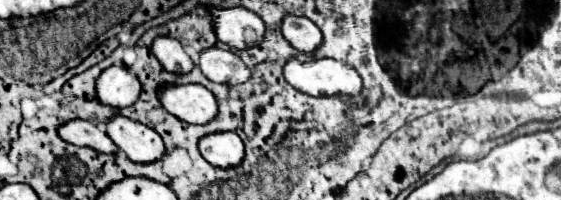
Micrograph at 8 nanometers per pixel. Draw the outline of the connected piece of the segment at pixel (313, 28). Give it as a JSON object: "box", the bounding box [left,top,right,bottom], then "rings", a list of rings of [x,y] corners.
{"box":[282,16,322,56],"rings":[[[298,16],[286,18],[286,22],[282,24],[282,34],[290,42],[292,48],[296,48],[298,52],[310,54],[310,56],[322,44],[320,28],[308,18],[298,18]]]}

